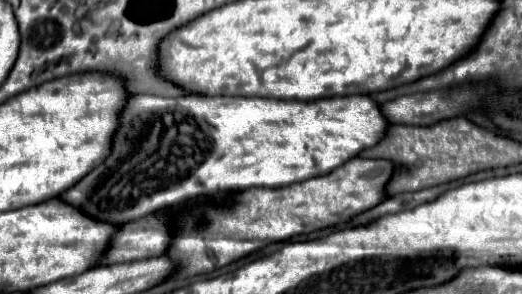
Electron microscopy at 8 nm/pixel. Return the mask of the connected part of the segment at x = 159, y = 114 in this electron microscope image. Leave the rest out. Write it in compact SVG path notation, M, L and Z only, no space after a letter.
M351 94L347 98L321 98L319 102L283 102L283 100L275 100L275 98L239 98L239 96L181 96L181 98L161 98L161 96L133 96L127 104L125 114L121 116L121 124L115 132L113 138L113 150L107 156L107 160L95 168L93 172L89 172L81 182L77 182L73 188L69 188L67 192L61 194L61 200L67 200L69 204L79 206L83 212L87 212L89 216L95 216L99 220L105 222L115 222L115 224L125 224L131 220L137 220L153 210L195 198L195 196L203 196L203 194L215 194L219 190L247 190L247 188L257 188L257 186L289 186L291 182L299 182L299 180L307 180L319 174L329 174L331 170L339 168L339 164L343 164L345 160L355 158L361 150L371 148L379 142L379 138L383 138L383 130L387 130L387 118L383 118L383 112L379 108L379 104L375 104L369 96L365 94Z

